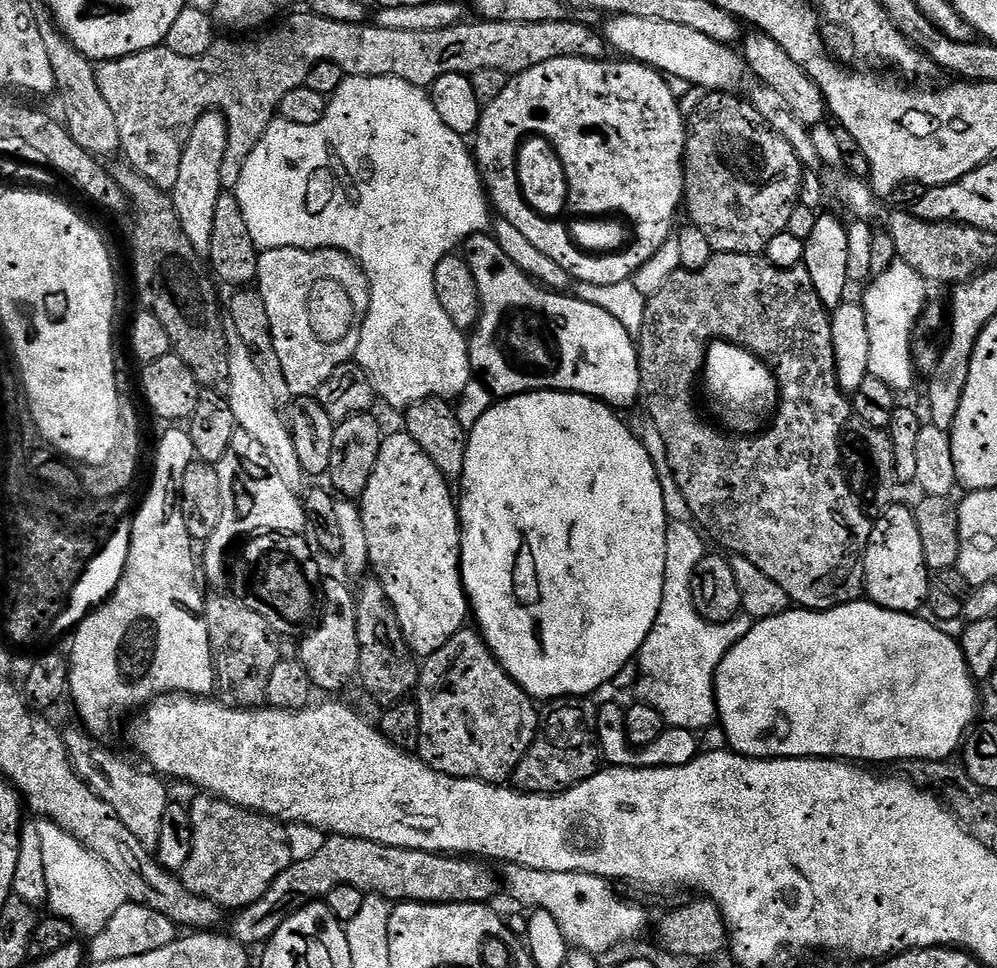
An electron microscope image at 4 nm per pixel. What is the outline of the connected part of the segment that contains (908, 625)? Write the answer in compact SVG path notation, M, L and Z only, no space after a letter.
M861 598L834 606L825 612L814 612L799 606L789 607L787 612L774 618L755 621L752 629L733 648L716 671L716 710L718 724L724 728L728 748L739 756L751 756L754 760L803 760L805 758L831 758L845 762L868 762L864 760L948 760L957 755L964 737L973 727L976 716L977 681L973 680L966 666L959 643L942 634L936 626L921 620L910 612L895 612Z

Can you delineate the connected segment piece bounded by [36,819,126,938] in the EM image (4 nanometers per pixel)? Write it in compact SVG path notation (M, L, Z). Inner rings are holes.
M46 819L39 821L36 836L40 839L40 868L44 871L44 888L48 891L51 915L66 918L81 937L91 938L122 910L126 893L120 879L90 850L86 850L66 830Z

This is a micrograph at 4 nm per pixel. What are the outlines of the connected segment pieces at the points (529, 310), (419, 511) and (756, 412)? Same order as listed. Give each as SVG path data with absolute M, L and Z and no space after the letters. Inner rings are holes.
M481 234L472 236L464 241L462 256L467 261L473 277L477 282L478 298L480 299L480 319L474 327L474 331L467 337L468 357L470 366L474 373L475 379L481 380L484 385L492 392L493 397L507 398L509 396L520 396L523 392L577 392L583 396L592 396L595 400L600 400L603 404L608 405L613 410L628 408L632 403L640 400L640 354L638 344L634 337L627 332L626 327L622 326L618 319L602 310L601 306L592 305L590 302L582 301L575 295L565 294L560 290L549 290L536 283L532 277L528 276L510 258L506 258L502 246L498 246L495 235Z
M399 430L391 436L385 435L378 450L378 462L374 474L370 474L370 486L366 486L358 503L362 514L362 526L366 526L368 563L375 579L382 582L386 598L398 614L398 622L412 655L427 658L442 650L454 634L470 620L470 605L464 592L464 579L460 576L460 514L458 500L450 489L450 482L440 473L438 466L408 436Z
M717 340L708 348L704 359L702 388L708 391L708 400L741 433L755 434L769 423L778 403L776 377L771 368L752 352L730 344L727 340Z

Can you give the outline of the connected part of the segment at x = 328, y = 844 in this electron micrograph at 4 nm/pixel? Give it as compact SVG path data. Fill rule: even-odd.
M329 835L324 841L322 850L305 860L298 860L291 868L280 874L276 881L262 894L260 900L239 909L232 920L230 936L245 946L263 945L272 939L273 934L298 910L302 910L308 904L323 901L330 890L338 886L354 886L359 892L380 896L389 902L411 902L413 904L488 904L496 896L496 891L501 891L502 884L484 862L477 862L472 858L465 858L460 854L441 854L439 852L423 852L422 850L410 850L409 848L395 848L378 842L370 842L362 838L350 838L349 836Z

